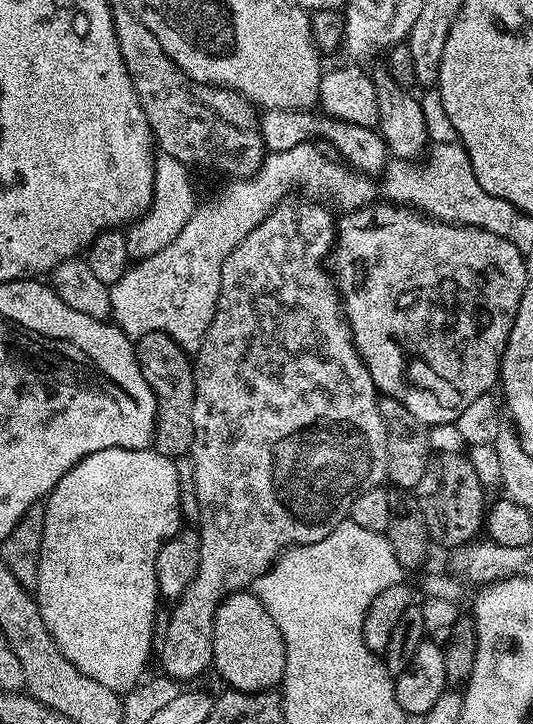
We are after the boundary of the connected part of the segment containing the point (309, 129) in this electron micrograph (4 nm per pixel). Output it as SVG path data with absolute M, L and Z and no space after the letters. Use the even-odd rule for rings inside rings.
M270 108L260 116L260 133L264 147L268 152L290 150L293 146L307 144L313 138L323 138L336 147L339 159L348 167L368 178L376 178L383 173L390 163L388 145L385 144L376 128L358 126L354 122L333 120L327 115L315 116L312 110L294 108Z

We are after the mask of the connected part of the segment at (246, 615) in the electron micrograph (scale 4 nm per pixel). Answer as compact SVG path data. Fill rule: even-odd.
M250 590L230 594L216 611L214 634L212 635L212 662L214 672L225 680L229 689L255 694L275 689L284 679L286 670L286 650L282 630L278 630L276 618L268 613L266 606Z

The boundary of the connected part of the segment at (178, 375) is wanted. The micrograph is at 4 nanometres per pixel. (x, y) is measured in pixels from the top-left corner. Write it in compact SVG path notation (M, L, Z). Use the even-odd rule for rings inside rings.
M151 332L135 341L138 366L142 370L142 378L150 386L156 399L156 435L155 451L164 456L177 458L187 456L192 450L194 438L194 360L183 346L174 342L170 334Z

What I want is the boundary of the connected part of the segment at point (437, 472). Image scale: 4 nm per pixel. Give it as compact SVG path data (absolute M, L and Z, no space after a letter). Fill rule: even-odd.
M444 452L441 456L433 455L428 462L426 474L422 474L422 482L414 490L416 501L420 503L422 514L426 518L428 535L433 541L445 544L448 550L455 550L473 541L476 531L482 528L482 508L480 512L480 491L482 485L477 480L474 466L471 465L469 457L456 452Z

